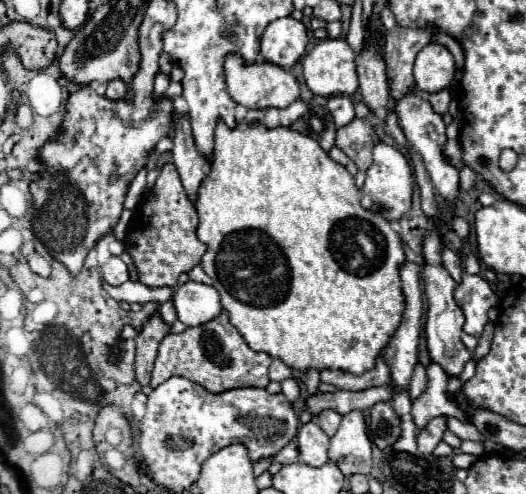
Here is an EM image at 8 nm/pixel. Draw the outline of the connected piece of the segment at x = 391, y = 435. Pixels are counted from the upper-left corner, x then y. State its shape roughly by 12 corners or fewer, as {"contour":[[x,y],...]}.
{"contour":[[388,401],[370,409],[370,433],[380,449],[400,437],[400,419]]}

